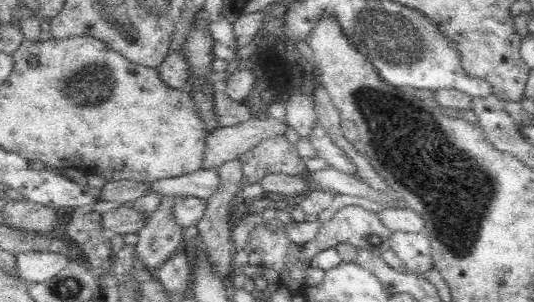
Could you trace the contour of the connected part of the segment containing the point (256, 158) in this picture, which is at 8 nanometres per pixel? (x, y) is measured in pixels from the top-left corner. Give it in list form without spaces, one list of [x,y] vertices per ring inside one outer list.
[[[286,135],[273,139],[263,139],[259,145],[253,146],[240,157],[242,164],[242,180],[236,191],[236,202],[241,189],[247,183],[260,182],[265,175],[283,173],[284,175],[300,176],[306,170],[306,161],[299,155],[297,147],[289,143]]]

